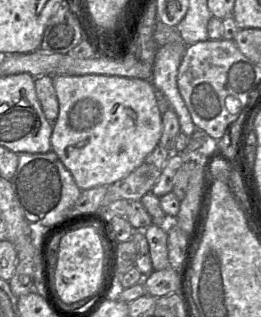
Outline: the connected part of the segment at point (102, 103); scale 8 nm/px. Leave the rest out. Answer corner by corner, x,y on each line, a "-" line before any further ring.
86,74
53,76
59,115
53,124
52,151
81,190
109,186
138,168
158,146
162,114
151,80

